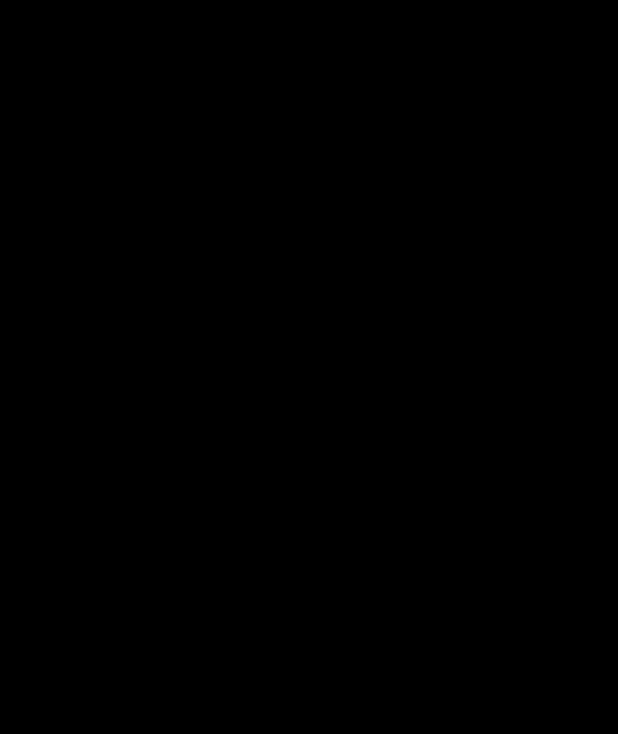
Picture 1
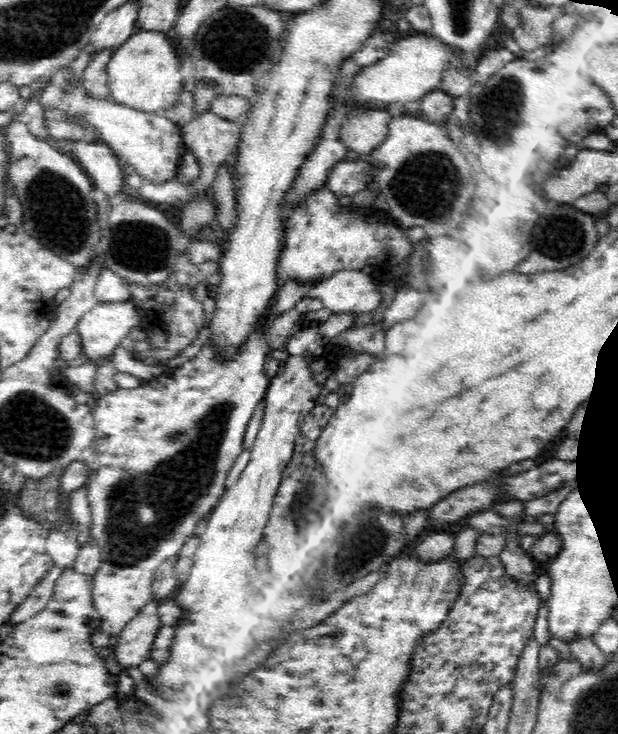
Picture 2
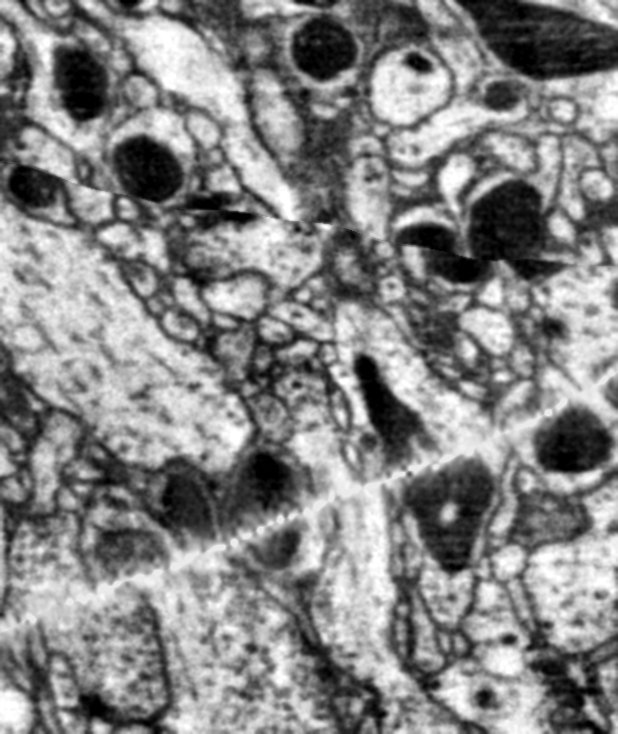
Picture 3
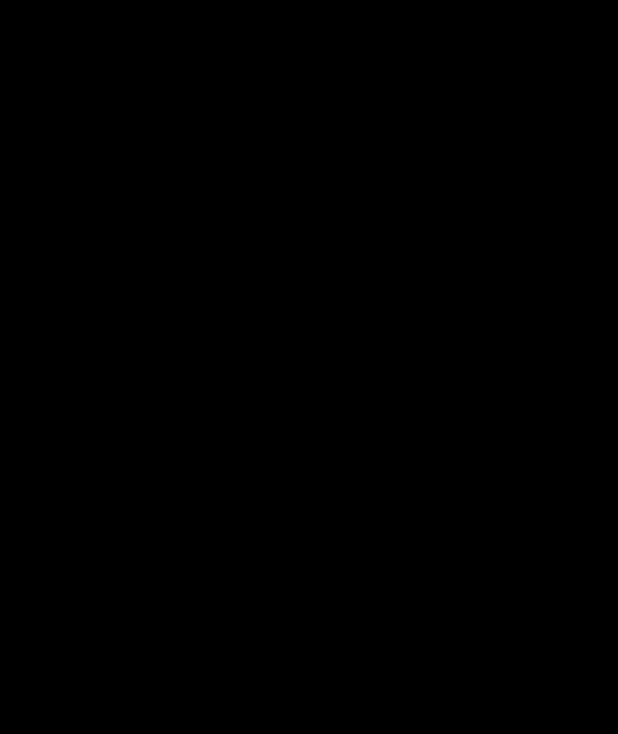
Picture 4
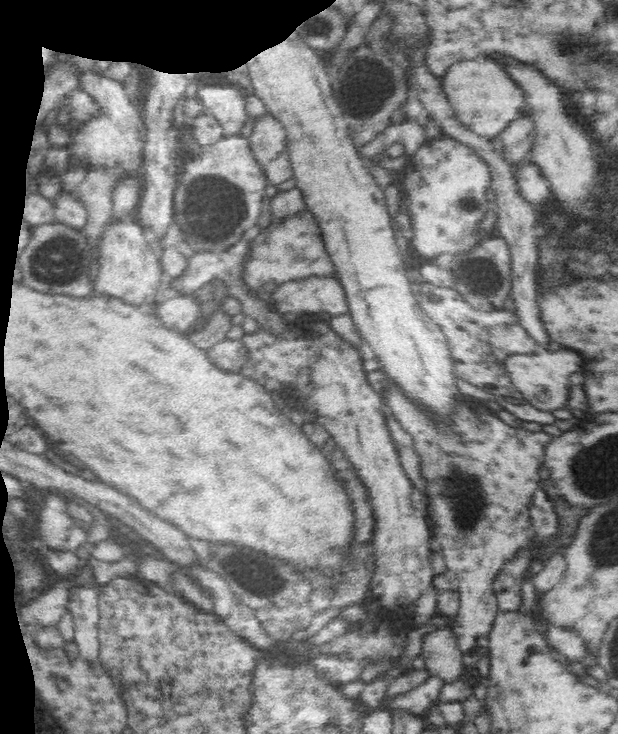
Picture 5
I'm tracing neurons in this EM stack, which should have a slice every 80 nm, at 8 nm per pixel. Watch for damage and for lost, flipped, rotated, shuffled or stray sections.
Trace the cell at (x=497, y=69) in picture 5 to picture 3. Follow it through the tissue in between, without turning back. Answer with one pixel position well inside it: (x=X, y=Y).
(x=405, y=86)

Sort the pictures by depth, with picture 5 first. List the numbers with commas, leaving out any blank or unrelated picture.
5, 2, 3

